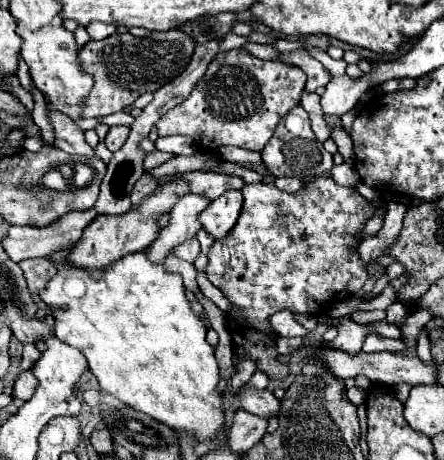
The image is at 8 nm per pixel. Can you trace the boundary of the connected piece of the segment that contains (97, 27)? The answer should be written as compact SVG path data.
M92 23L86 27L86 31L90 33L92 39L106 39L112 33L116 33L116 25L108 25L108 23Z

